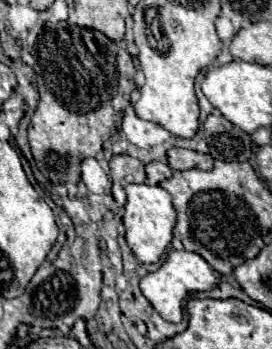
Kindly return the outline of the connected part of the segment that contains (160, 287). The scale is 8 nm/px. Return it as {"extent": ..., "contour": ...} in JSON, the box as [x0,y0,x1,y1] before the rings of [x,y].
{"extent":[140,250,216,322],"contour":[[[170,250],[166,262],[156,272],[150,272],[148,276],[144,276],[140,282],[144,296],[150,300],[154,310],[162,318],[166,318],[168,322],[180,322],[182,320],[184,302],[188,300],[190,292],[212,290],[214,286],[216,286],[216,272],[210,268],[210,264],[202,256],[198,256],[194,252],[186,252],[186,250],[182,250],[182,252]]]}

